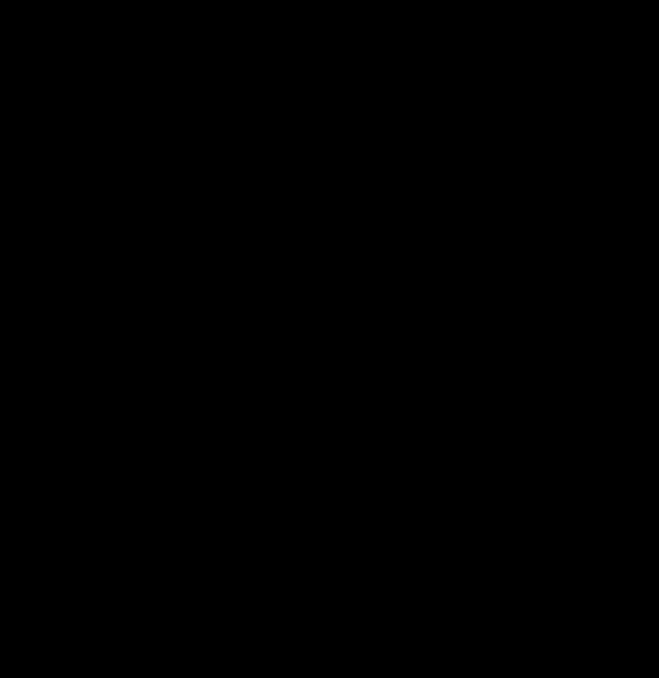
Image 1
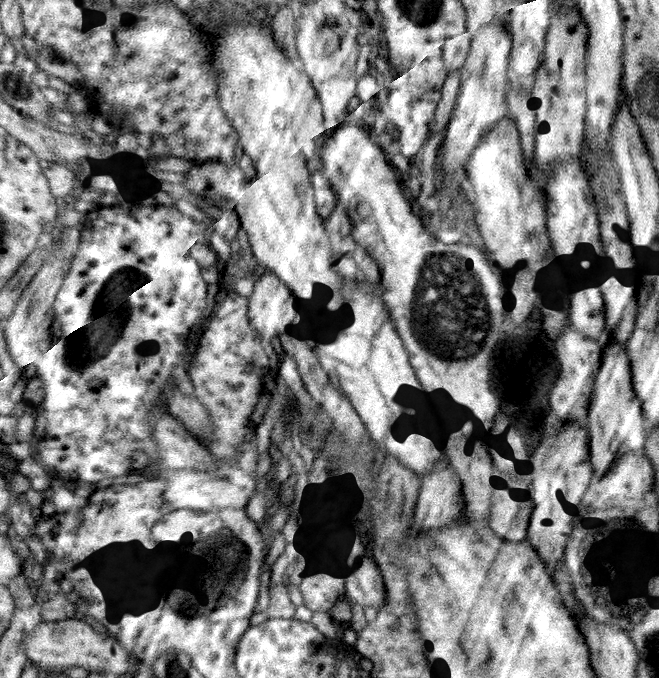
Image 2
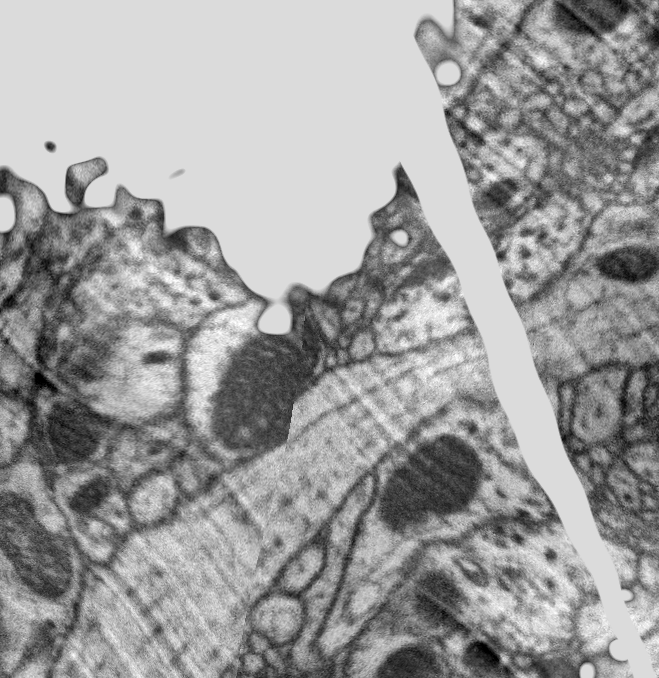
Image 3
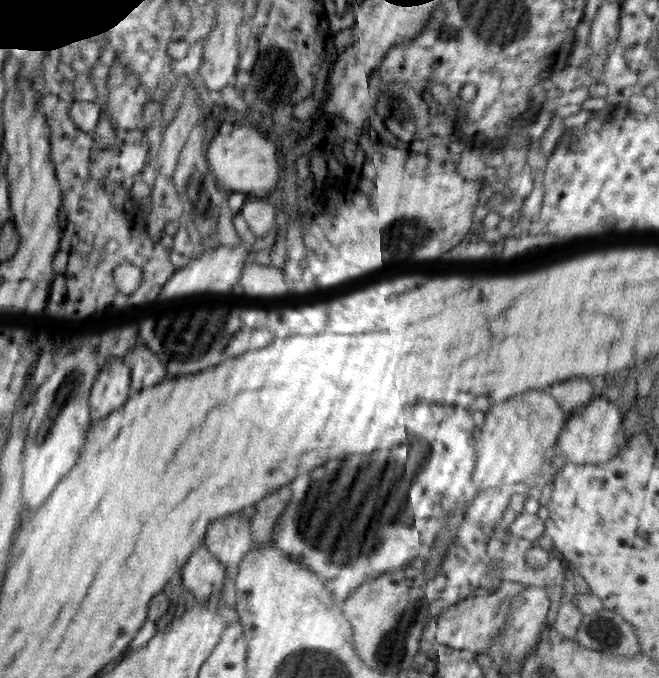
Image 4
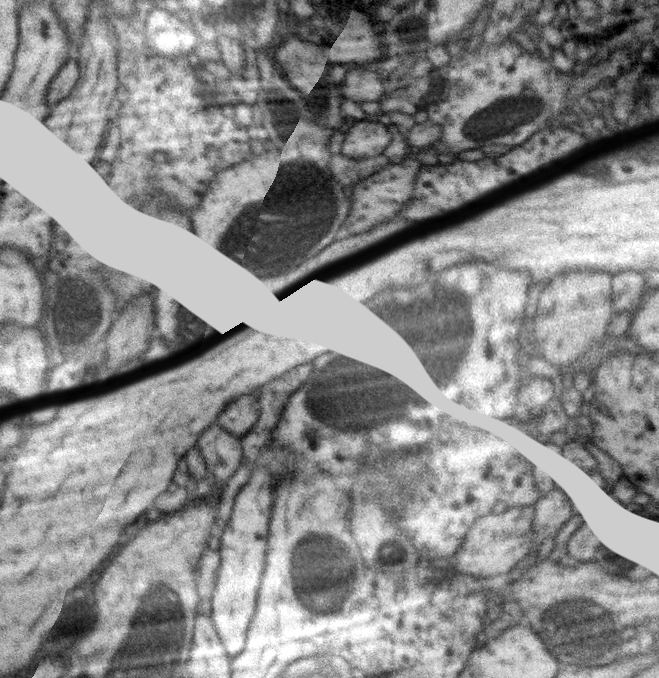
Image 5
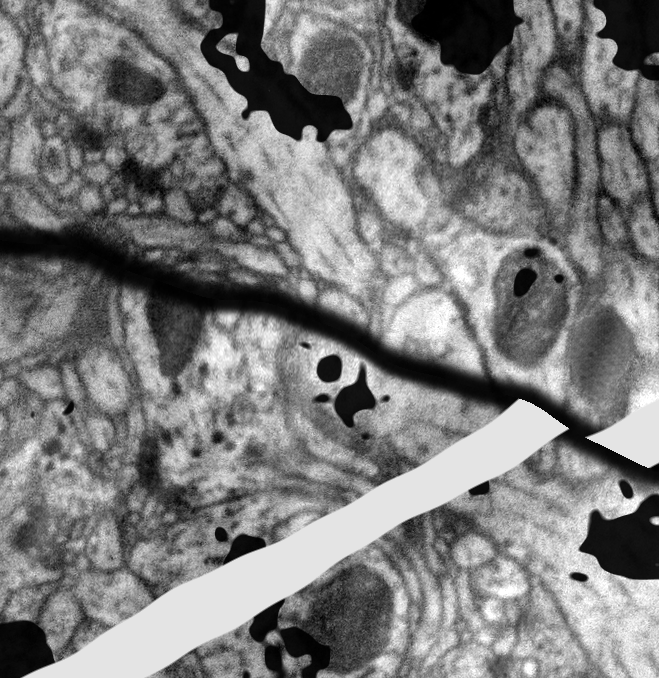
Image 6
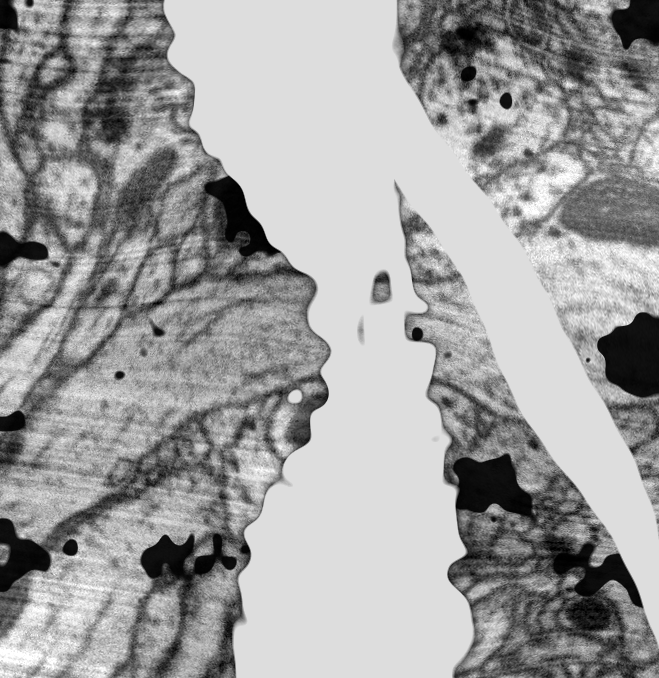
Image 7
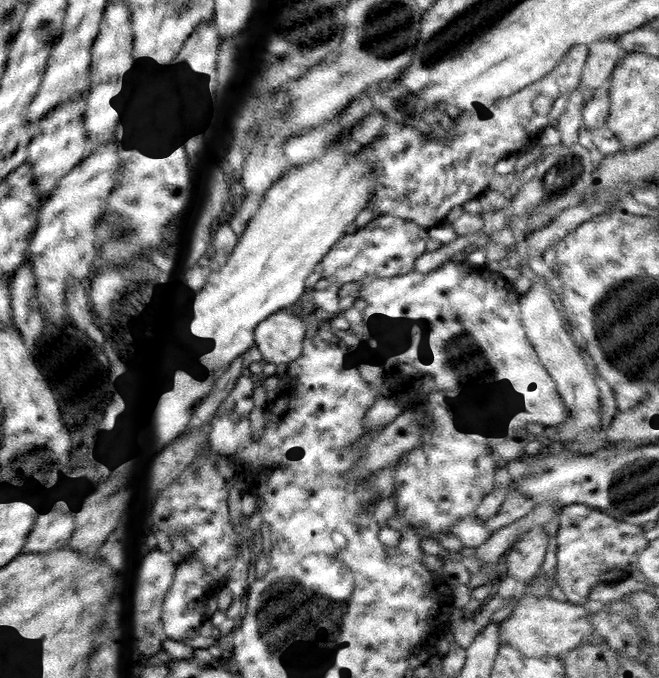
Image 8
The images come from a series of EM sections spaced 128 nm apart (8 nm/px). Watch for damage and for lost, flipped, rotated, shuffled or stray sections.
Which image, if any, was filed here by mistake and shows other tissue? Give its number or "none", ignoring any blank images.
none

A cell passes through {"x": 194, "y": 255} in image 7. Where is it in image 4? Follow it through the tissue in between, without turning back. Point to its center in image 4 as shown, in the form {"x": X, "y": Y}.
{"x": 146, "y": 369}

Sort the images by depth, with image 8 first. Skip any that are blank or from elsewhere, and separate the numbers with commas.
8, 2, 6, 3, 5, 4, 7

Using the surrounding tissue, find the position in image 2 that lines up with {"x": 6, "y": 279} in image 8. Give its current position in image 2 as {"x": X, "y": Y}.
{"x": 582, "y": 313}

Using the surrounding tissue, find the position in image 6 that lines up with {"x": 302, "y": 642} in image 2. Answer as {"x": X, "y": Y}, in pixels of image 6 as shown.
{"x": 462, "y": 670}

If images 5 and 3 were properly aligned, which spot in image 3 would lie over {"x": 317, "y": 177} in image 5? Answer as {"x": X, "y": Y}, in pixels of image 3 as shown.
{"x": 290, "y": 341}

